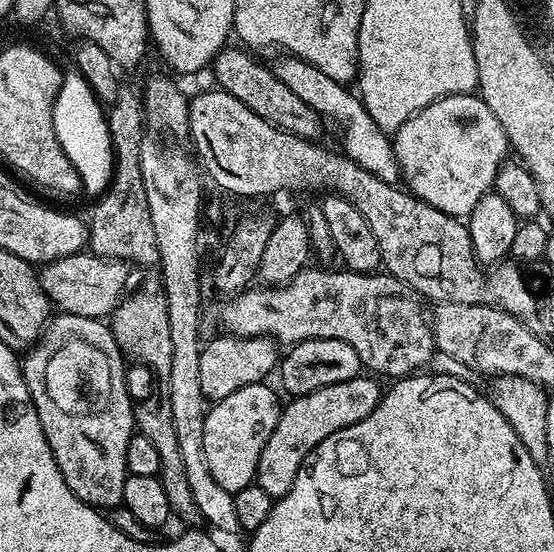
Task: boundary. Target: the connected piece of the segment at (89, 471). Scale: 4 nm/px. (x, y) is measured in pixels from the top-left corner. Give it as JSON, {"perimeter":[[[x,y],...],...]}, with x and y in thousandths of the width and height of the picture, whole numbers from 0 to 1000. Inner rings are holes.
{"perimeter":[[[101,571],[88,578],[72,614],[49,632],[51,647],[42,647],[43,690],[69,743],[69,764],[76,764],[83,801],[90,801],[97,837],[105,837],[105,851],[119,866],[119,880],[164,920],[215,920],[224,911],[220,880],[235,859],[231,810],[245,775],[242,723],[231,712],[231,688],[224,683],[227,647],[186,578]]]}

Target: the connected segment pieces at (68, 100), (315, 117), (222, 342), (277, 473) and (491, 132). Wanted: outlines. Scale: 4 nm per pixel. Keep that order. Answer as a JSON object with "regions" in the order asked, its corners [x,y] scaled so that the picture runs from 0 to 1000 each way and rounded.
{"regions":[[[[130,127],[117,132],[94,205],[99,243],[105,245],[106,261],[119,274],[119,283],[143,312],[150,346],[166,353],[166,359],[184,355],[202,326],[202,254],[197,248],[193,208],[186,190],[143,130]]],[[[406,85],[379,118],[388,150],[403,165],[430,178],[430,185],[437,185],[437,192],[448,192],[451,199],[458,199],[458,207],[466,207],[466,214],[480,214],[480,221],[487,221],[496,232],[543,246],[547,254],[576,255],[579,252],[576,246],[583,243],[585,230],[588,230],[581,212],[567,199],[560,199],[560,192],[552,192],[552,185],[545,185],[545,178],[538,178],[538,170],[531,170],[531,163],[523,163],[523,156],[516,156],[516,149],[500,141],[482,114],[468,116],[455,103],[460,100],[439,85],[419,85]]],[[[397,605],[392,616],[383,616],[377,623],[374,618],[361,634],[357,665],[365,714],[375,726],[388,728],[408,721],[408,714],[422,714],[422,707],[437,707],[437,699],[482,690],[484,679],[500,672],[507,650],[507,632],[487,609]]],[[[664,678],[632,685],[625,692],[610,692],[603,699],[581,699],[581,707],[567,707],[551,717],[529,717],[505,741],[502,772],[495,772],[495,786],[473,813],[473,830],[466,830],[466,851],[458,875],[473,880],[480,895],[504,902],[531,880],[531,866],[552,837],[552,830],[574,806],[588,801],[596,786],[610,786],[625,772],[639,772],[639,764],[653,764],[682,736],[690,716],[688,690]]],[[[859,170],[800,174],[773,188],[729,223],[706,255],[735,346],[825,395],[843,395],[866,361],[890,346],[899,308],[921,283],[906,221]]]]}

